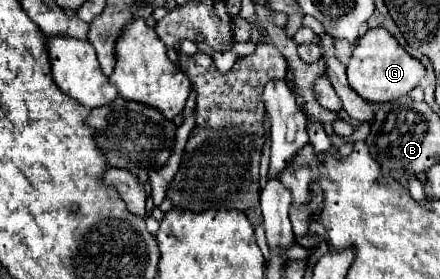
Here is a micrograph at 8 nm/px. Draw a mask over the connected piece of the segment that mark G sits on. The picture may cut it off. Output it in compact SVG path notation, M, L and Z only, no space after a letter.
M382 27L368 29L368 33L358 39L358 43L352 51L352 59L348 63L350 87L364 101L370 101L370 103L386 103L386 101L404 97L418 85L418 81L422 77L424 77L424 65L420 61L416 61L414 57L410 57L398 45L398 41Z

